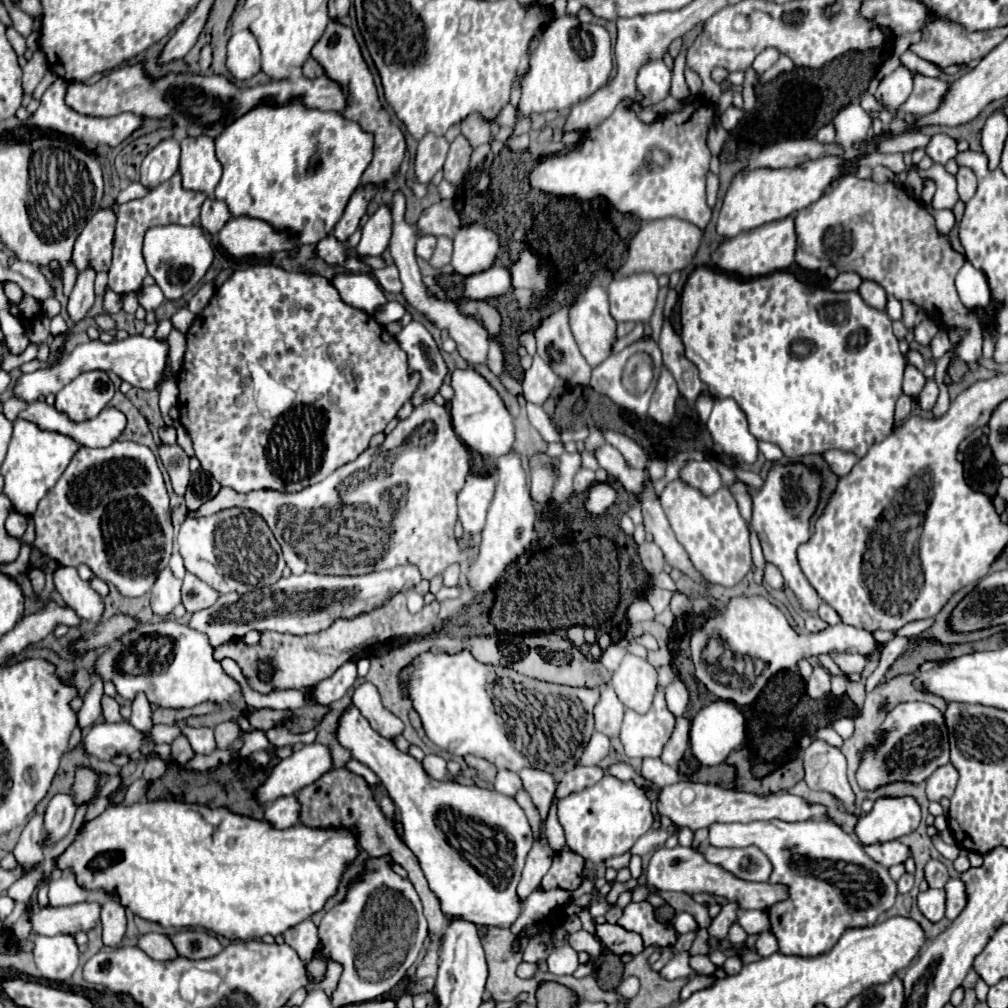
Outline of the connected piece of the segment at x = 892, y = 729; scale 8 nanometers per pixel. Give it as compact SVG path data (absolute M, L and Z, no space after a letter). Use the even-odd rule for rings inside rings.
M900 702L896 704L880 726L882 740L878 746L864 746L860 752L860 766L856 770L856 782L860 790L874 792L890 782L924 782L936 768L950 762L948 728L944 714L926 702Z

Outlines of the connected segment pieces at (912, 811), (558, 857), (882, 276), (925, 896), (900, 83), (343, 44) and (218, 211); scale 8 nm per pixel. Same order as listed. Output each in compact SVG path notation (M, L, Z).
M878 798L874 810L862 816L852 834L864 846L898 840L920 824L920 806L914 798Z
M564 848L554 854L552 866L542 880L540 890L576 890L582 884L582 856Z
M846 176L832 192L798 212L794 228L794 260L798 266L806 270L836 266L838 272L858 272L864 280L880 284L890 296L916 304L936 324L944 326L952 342L952 358L966 364L982 358L982 334L992 326L998 304L992 302L988 308L980 310L978 316L978 312L968 310L960 302L954 288L954 276L966 260L952 250L946 236L938 234L934 218L926 212L924 204L908 198L902 186Z
M926 890L918 894L918 908L930 922L940 922L944 918L946 892L944 890Z
M898 68L880 82L876 90L876 98L884 102L890 110L898 108L910 96L912 82L914 82L914 72L908 68Z
M330 20L330 24L326 26L326 32L322 34L322 38L318 40L318 44L312 48L312 58L318 60L318 64L324 68L326 76L334 82L338 82L344 88L344 94L348 96L348 108L344 108L342 116L346 120L354 120L360 124L360 128L364 128L364 132L372 132L374 136L374 156L362 176L360 186L364 184L382 184L386 180L392 180L404 160L404 152L406 152L406 142L402 136L402 130L398 126L392 126L392 120L388 116L388 112L382 108L378 94L376 94L376 86L372 80L372 74L360 54L360 46L354 38L354 32L334 20Z
M206 198L206 202L202 204L202 210L200 210L200 224L202 228L214 236L218 234L218 230L230 220L230 212L228 212L228 206L220 200L214 200L214 198Z

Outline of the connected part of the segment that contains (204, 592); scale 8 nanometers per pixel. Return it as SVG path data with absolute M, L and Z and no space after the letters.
M186 572L184 582L182 582L182 604L186 612L198 612L202 608L212 606L218 600L218 592L204 584L198 576Z

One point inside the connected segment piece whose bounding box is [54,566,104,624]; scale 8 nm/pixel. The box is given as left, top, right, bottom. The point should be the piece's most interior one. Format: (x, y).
(78, 595)

